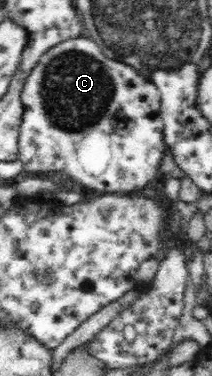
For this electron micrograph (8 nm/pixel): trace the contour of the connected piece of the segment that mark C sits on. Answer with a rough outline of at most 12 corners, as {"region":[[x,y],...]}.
{"region":[[87,37],[22,84],[18,159],[105,193],[164,157],[157,86]]}

